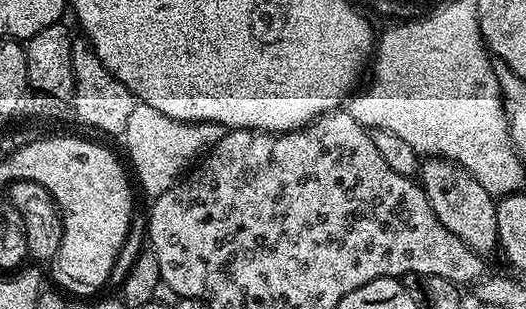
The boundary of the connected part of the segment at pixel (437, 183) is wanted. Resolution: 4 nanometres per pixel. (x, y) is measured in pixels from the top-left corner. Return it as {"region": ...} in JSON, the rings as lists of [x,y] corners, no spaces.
{"region":[[[426,157],[419,166],[419,185],[439,224],[443,224],[447,232],[459,236],[459,240],[463,240],[468,250],[484,256],[498,249],[497,202],[487,192],[487,188],[483,188],[483,184],[472,178],[462,166],[456,166],[446,158]]]}

